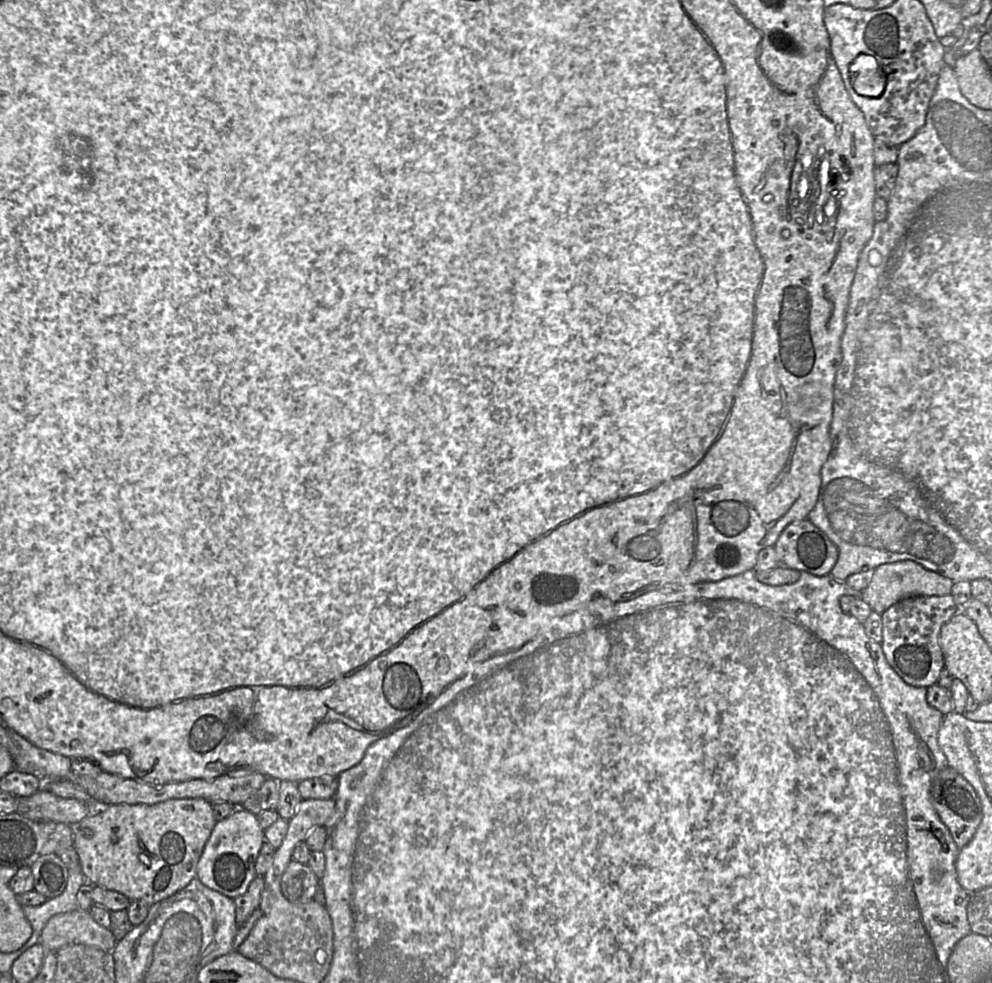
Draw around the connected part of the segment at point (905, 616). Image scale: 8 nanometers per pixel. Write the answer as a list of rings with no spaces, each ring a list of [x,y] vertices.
[[[951,594],[943,596],[908,597],[889,607],[881,614],[883,639],[881,647],[887,662],[907,684],[928,688],[937,684],[945,668],[939,645],[942,626],[962,609]]]

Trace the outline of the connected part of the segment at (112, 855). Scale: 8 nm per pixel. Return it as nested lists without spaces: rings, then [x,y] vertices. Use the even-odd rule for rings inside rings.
[[[173,798],[155,804],[111,804],[93,810],[87,817],[74,826],[73,845],[79,856],[82,872],[88,882],[106,889],[118,891],[127,896],[129,900],[142,900],[147,905],[152,905],[183,889],[196,877],[197,863],[216,822],[212,804],[204,798]]]

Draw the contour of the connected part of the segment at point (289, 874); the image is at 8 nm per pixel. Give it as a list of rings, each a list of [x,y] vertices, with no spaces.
[[[293,859],[281,877],[281,891],[291,902],[308,902],[314,899],[320,880],[307,864]]]

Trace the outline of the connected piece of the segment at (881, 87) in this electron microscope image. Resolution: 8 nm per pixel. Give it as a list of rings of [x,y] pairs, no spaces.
[[[859,55],[850,66],[850,75],[853,87],[860,95],[879,97],[886,88],[887,75],[871,55]]]

